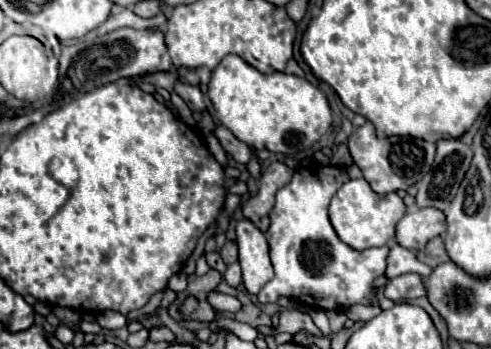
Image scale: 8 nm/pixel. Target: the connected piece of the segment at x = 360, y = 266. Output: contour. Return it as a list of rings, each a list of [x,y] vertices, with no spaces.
[[[335,166],[299,168],[291,182],[277,192],[277,204],[269,214],[271,226],[265,234],[271,246],[275,276],[257,294],[259,302],[275,304],[277,298],[287,296],[321,310],[343,310],[353,304],[367,306],[375,300],[377,288],[373,280],[385,274],[391,248],[381,246],[359,252],[339,240],[329,222],[327,208],[341,180],[347,180],[341,172],[343,170]]]

